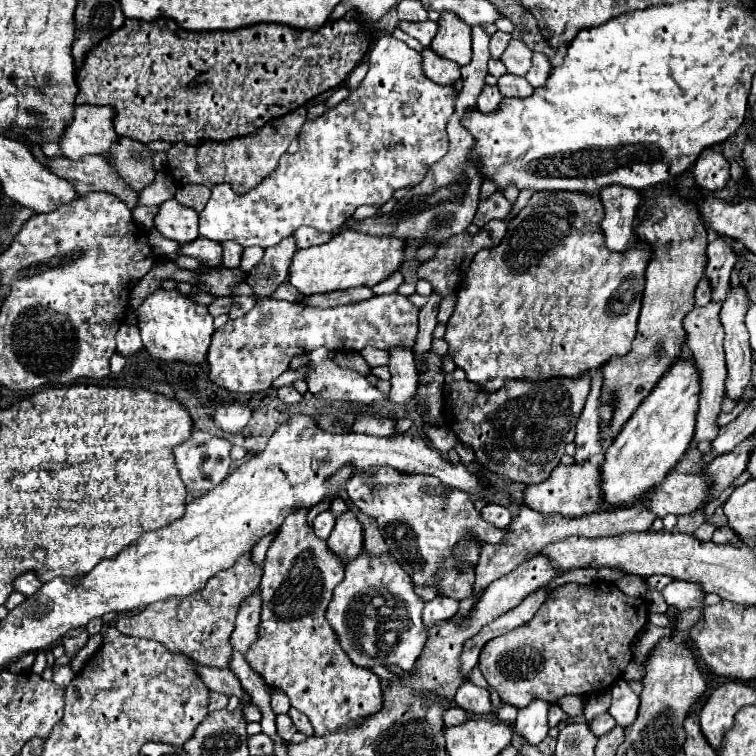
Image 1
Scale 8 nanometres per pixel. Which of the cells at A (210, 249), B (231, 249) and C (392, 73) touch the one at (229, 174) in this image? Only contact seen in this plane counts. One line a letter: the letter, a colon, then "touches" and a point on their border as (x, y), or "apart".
A: apart
B: apart
C: touches (255, 184)

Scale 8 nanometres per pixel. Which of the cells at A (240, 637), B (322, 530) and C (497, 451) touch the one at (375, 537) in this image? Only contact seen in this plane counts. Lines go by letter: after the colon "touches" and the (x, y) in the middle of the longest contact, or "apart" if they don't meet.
A: apart
B: apart
C: apart

